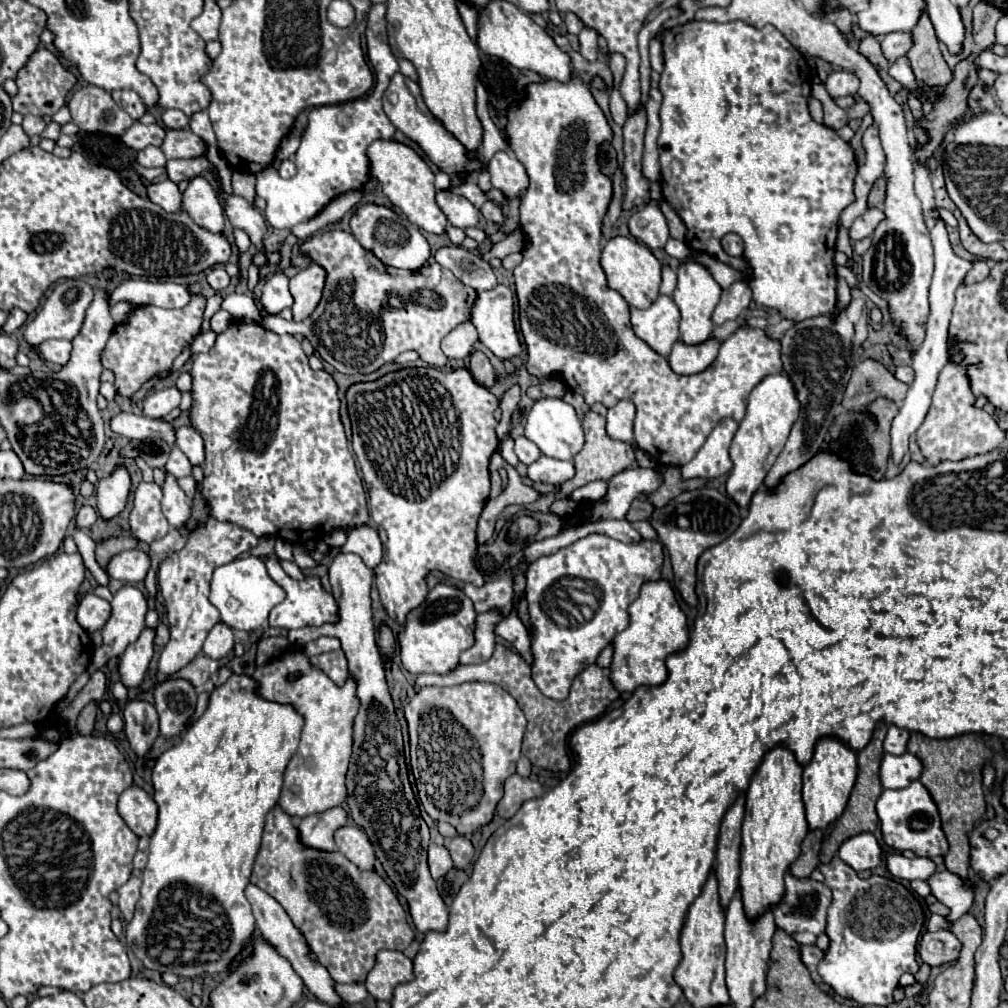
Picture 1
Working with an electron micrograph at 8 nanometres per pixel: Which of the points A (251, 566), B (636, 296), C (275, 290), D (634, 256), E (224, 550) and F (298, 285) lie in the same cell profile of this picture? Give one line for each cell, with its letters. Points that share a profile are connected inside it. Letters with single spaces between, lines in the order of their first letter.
A
B D
C
E
F

